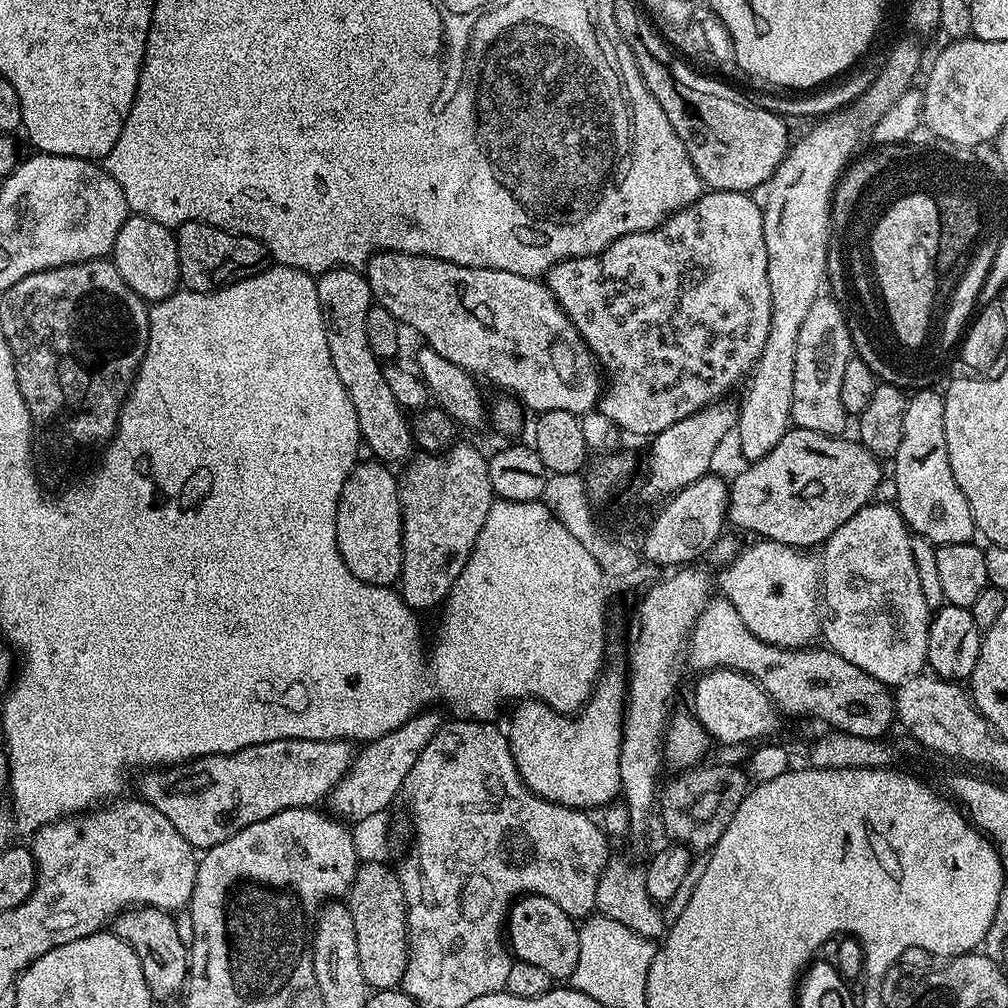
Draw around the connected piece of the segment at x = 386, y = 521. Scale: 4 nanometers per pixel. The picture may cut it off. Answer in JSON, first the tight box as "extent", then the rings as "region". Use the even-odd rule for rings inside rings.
{"extent":[336,462,402,586],"region":[[[383,462],[357,463],[342,486],[336,515],[336,537],[342,562],[367,584],[392,586],[399,581],[402,570],[402,510],[398,476]]]}

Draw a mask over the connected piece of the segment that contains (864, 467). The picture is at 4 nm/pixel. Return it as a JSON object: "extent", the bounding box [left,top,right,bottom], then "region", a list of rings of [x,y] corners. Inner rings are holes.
{"extent":[727,426,881,550],"region":[[[795,426],[789,427],[788,432],[782,438],[782,442],[778,442],[778,446],[774,446],[774,450],[770,450],[770,454],[766,454],[766,458],[761,460],[753,460],[744,468],[736,477],[731,477],[730,487],[728,490],[728,518],[727,523],[732,524],[736,528],[741,528],[744,532],[757,532],[757,537],[765,540],[773,540],[774,542],[782,542],[788,544],[792,548],[801,550],[812,550],[812,547],[823,545],[825,540],[830,538],[830,534],[834,534],[834,530],[838,530],[838,526],[842,526],[842,522],[846,522],[850,518],[854,518],[854,514],[858,514],[858,510],[862,510],[873,499],[872,496],[876,492],[876,487],[880,484],[880,464],[881,461],[870,450],[866,450],[863,444],[855,439],[844,440],[843,435],[827,436],[826,434],[818,434],[818,430],[802,430]]]}

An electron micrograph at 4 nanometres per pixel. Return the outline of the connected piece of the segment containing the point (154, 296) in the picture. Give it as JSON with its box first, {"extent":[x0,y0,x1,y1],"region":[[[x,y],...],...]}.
{"extent":[110,215,181,302],"region":[[[129,215],[127,222],[118,230],[110,259],[115,264],[118,274],[141,296],[145,302],[155,302],[170,298],[181,287],[178,250],[173,229],[154,222],[149,216]]]}

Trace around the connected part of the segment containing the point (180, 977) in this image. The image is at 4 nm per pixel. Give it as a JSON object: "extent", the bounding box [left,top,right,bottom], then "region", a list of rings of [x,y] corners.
{"extent":[110,906,190,1001],"region":[[[137,906],[121,912],[111,921],[110,928],[117,938],[125,940],[132,947],[134,954],[138,954],[142,978],[146,978],[148,993],[151,994],[153,1001],[172,1000],[185,991],[188,983],[190,948],[178,935],[176,916],[173,913],[166,912],[163,908]]]}

